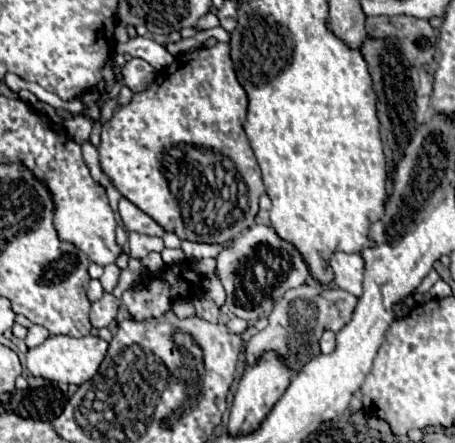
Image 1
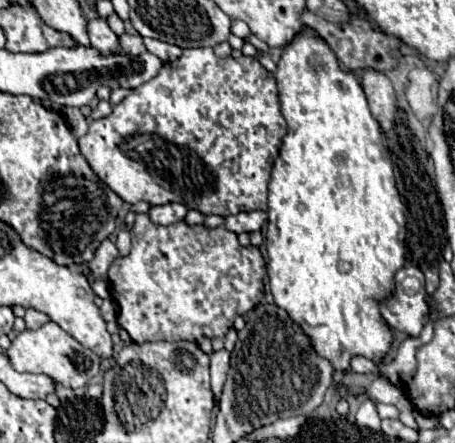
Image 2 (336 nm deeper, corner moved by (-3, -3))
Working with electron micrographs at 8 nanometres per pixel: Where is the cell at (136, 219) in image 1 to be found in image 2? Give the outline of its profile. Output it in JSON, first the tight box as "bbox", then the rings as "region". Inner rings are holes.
{"bbox":[149,203,189,225],"region":[[[167,203],[167,205],[159,205],[159,207],[151,207],[149,217],[151,217],[151,221],[157,223],[157,225],[171,225],[171,223],[177,223],[177,221],[185,219],[187,211],[189,211],[189,209],[187,209],[185,205]]]}

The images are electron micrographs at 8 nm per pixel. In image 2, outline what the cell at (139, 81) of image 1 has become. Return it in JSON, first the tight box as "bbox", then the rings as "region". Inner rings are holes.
{"bbox":[87,19,123,53],"region":[[[89,19],[87,21],[87,33],[89,33],[89,41],[95,49],[99,49],[101,53],[123,53],[119,49],[117,43],[117,35],[109,29],[107,21],[103,19]]]}

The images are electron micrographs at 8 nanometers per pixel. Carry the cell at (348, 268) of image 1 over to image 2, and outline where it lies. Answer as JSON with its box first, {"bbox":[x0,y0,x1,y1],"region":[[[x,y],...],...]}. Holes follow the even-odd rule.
{"bbox":[381,265,429,337],"region":[[[409,265],[395,275],[395,281],[395,295],[381,303],[381,315],[393,329],[419,337],[429,319],[429,307],[425,303],[425,277],[419,267]]]}

